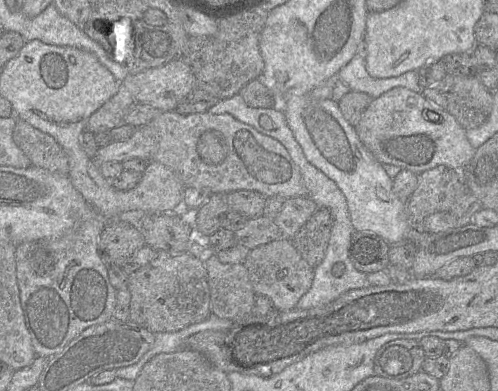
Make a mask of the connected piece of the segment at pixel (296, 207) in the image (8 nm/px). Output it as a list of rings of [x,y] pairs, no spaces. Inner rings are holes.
[[[307,196],[286,199],[273,220],[281,232],[282,239],[291,240],[318,209],[320,208]]]

